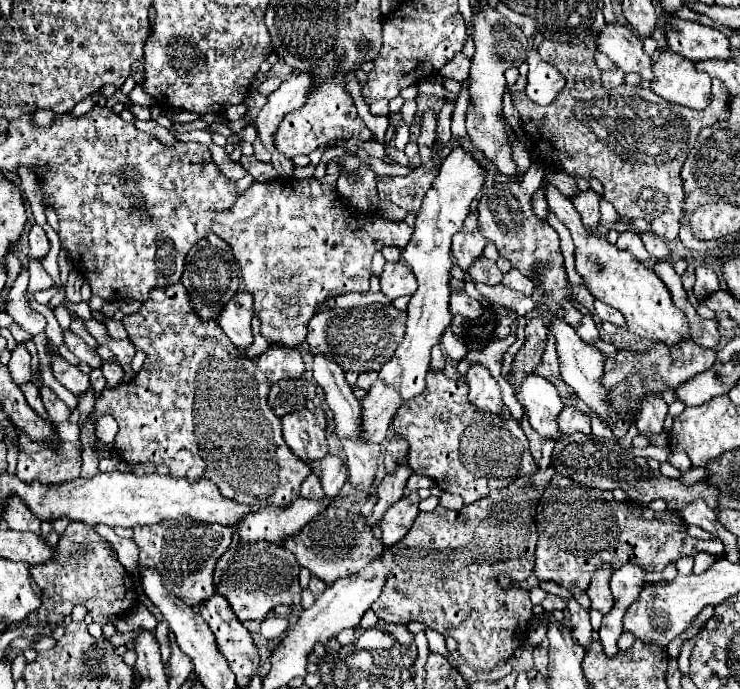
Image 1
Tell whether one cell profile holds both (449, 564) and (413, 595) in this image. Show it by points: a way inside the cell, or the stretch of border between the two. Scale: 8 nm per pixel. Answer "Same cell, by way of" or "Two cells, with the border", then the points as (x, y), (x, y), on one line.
Same cell, by way of (427, 576)

